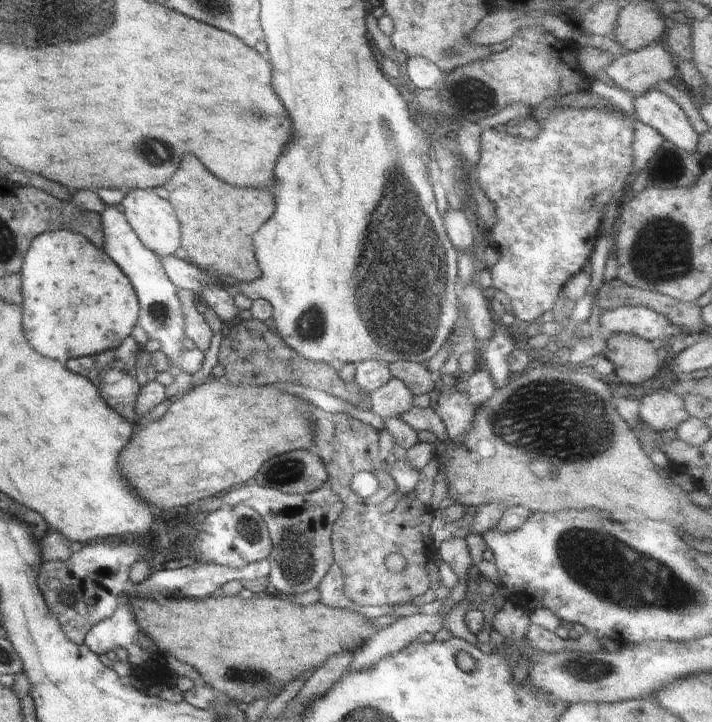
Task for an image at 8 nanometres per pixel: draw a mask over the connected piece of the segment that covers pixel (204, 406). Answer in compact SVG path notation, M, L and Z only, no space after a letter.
M211 375L203 384L174 397L159 422L138 430L132 436L120 460L122 476L146 502L154 506L158 504L158 508L180 508L222 490L230 490L232 482L242 484L252 480L260 466L272 456L313 449L313 418L308 410L312 403L296 394L282 392L276 384L272 385L221 384Z

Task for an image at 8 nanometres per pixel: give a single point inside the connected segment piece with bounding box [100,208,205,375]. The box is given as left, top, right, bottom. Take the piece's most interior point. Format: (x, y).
(160, 316)

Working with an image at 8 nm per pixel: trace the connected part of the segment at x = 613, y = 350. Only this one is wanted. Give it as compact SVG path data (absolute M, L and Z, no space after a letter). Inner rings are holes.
M613 335L604 343L605 355L614 364L614 374L632 384L646 382L662 368L662 360L650 341L638 336Z

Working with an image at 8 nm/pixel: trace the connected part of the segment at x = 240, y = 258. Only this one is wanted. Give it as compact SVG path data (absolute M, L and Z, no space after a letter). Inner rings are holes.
M184 156L170 182L170 205L176 210L182 248L186 258L216 279L228 276L236 282L250 282L260 276L252 252L252 234L274 214L274 198L268 190L240 190L214 178L200 160Z

